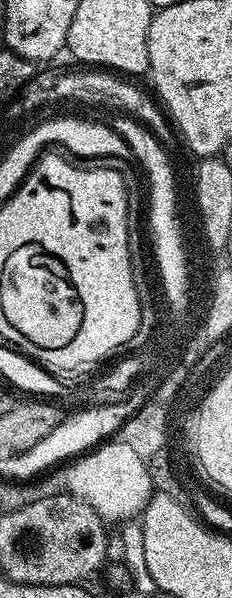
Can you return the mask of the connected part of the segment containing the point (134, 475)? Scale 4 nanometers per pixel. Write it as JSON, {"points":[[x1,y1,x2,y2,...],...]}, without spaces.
{"points":[[109,441,78,456,67,469,66,490,88,503,104,521,134,520,142,515,153,494,148,460,135,459,127,447,113,447]]}

